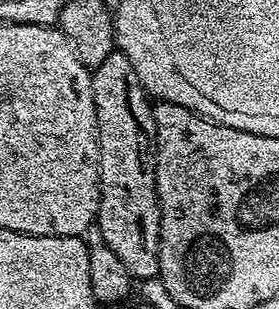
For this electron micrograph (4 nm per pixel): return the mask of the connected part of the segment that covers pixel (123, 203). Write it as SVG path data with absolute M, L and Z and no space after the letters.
M117 48L99 66L93 67L92 92L94 93L94 103L98 109L96 112L96 124L98 125L98 181L100 183L100 193L98 196L98 217L96 221L100 226L108 248L123 261L130 275L138 280L157 278L158 265L160 264L160 216L162 215L162 209L158 203L158 189L154 179L158 133L156 132L156 120L154 119L154 108L151 99L148 97L145 88L140 84L140 78L136 76L136 68L132 68L132 60L128 60L128 56L124 56L124 52Z

